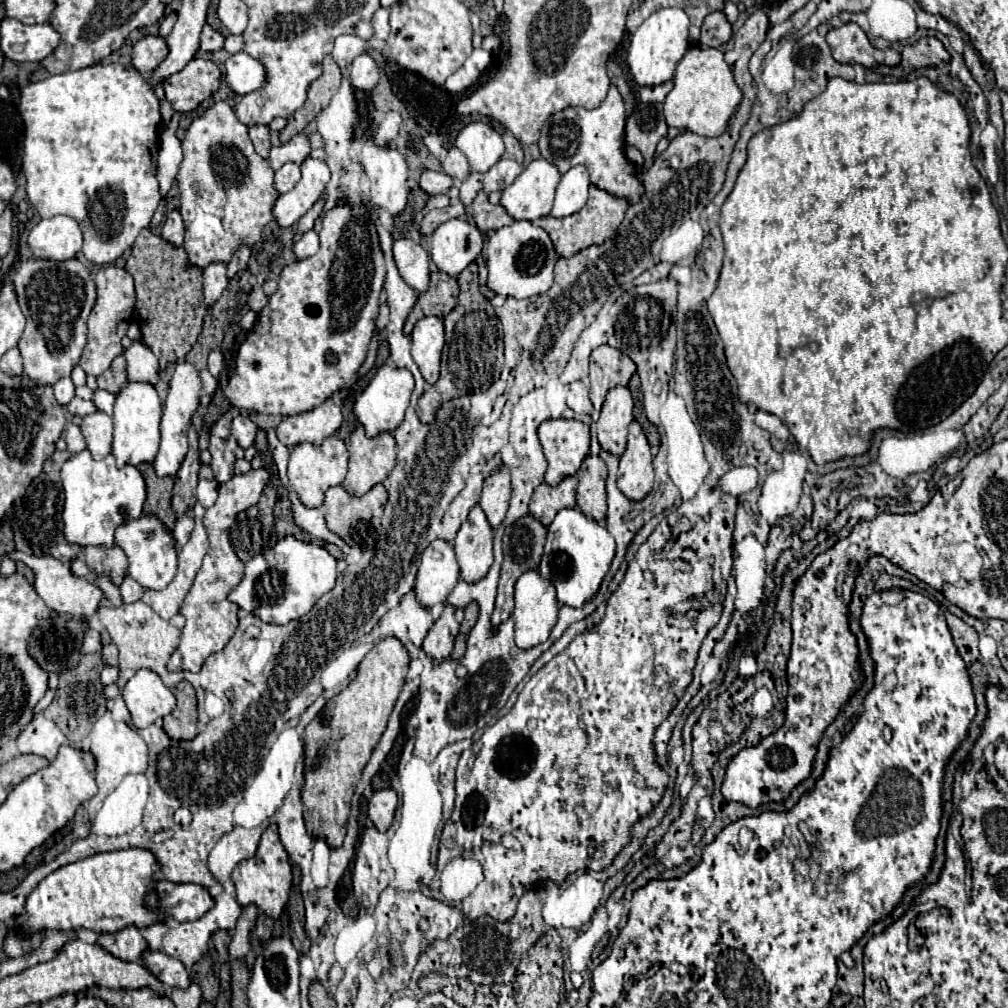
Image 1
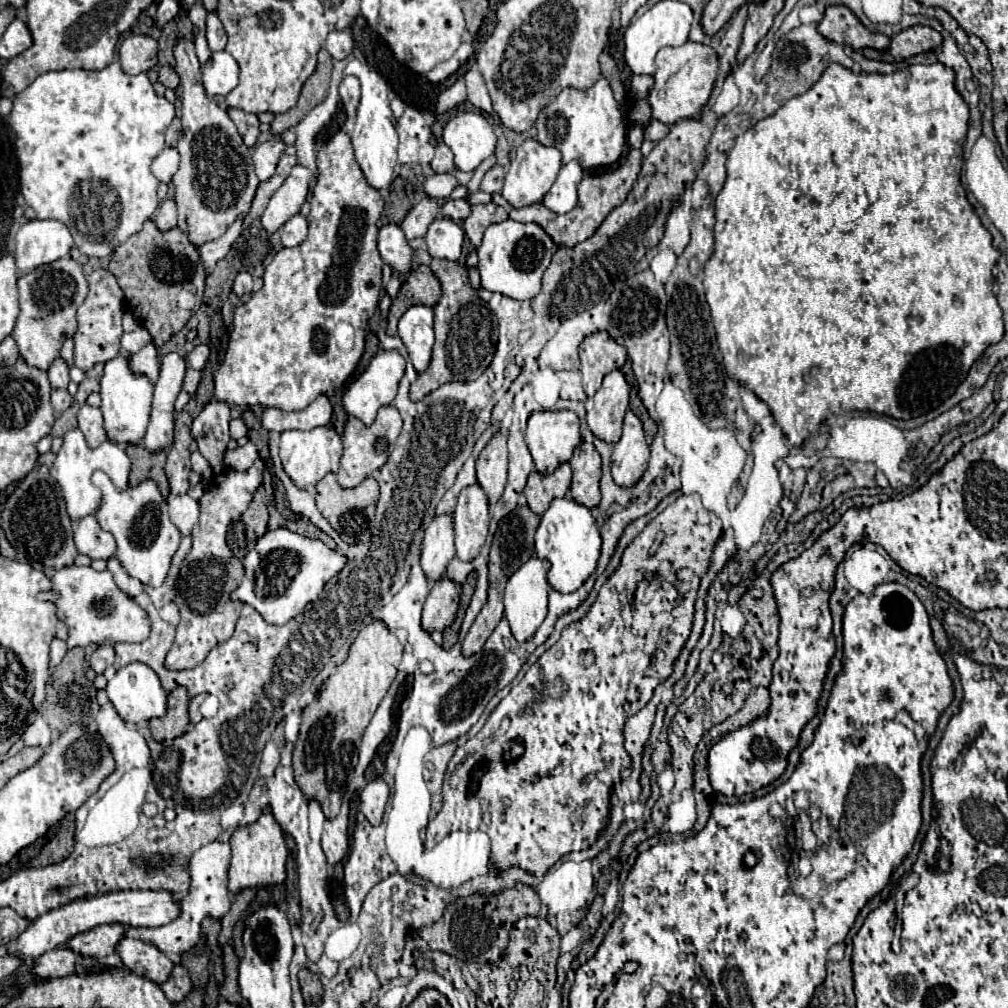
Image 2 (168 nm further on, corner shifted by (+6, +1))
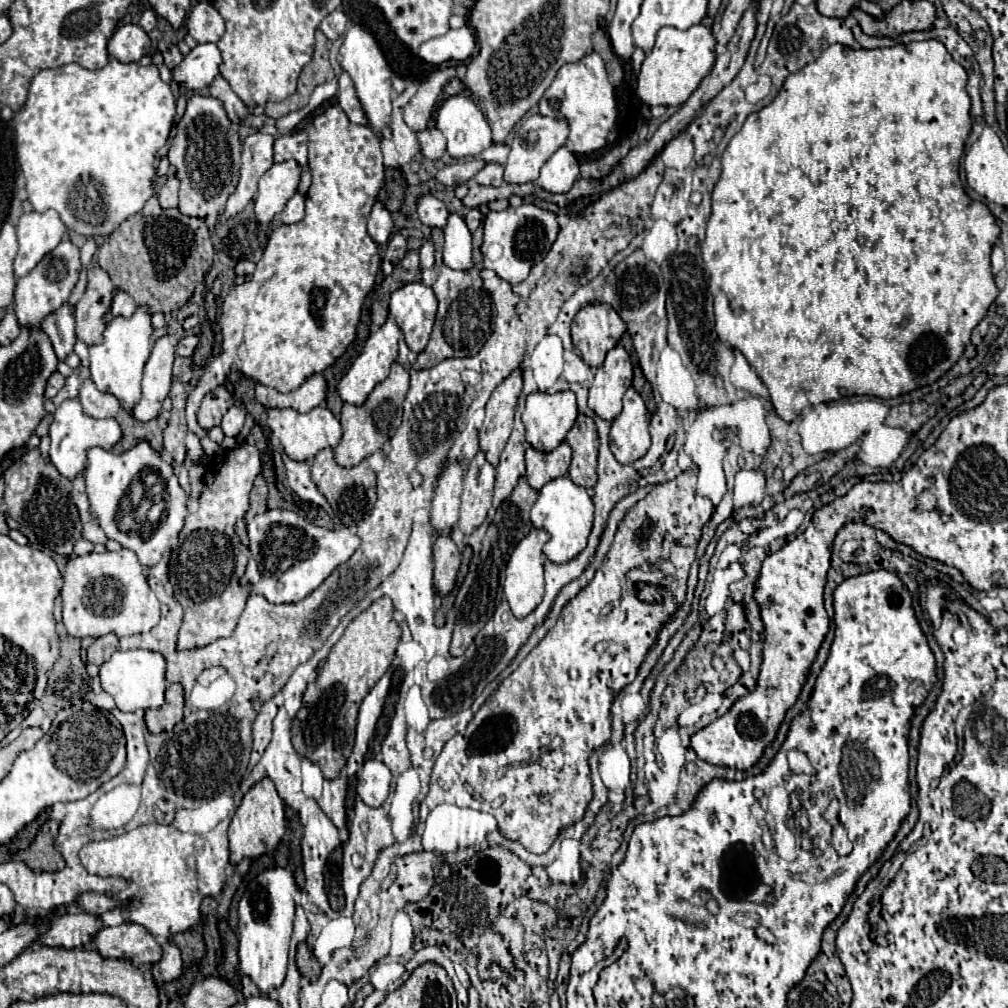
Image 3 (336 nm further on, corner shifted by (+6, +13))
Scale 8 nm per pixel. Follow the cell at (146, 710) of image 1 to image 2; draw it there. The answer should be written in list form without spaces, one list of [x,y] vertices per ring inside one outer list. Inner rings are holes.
[[[128,664],[124,668],[120,668],[116,672],[116,676],[108,682],[106,686],[106,694],[110,698],[110,702],[114,704],[116,712],[122,716],[122,720],[126,722],[146,722],[146,720],[152,720],[152,718],[158,718],[158,716],[164,716],[166,714],[166,690],[160,686],[160,680],[156,676],[156,672],[146,666],[146,664]]]

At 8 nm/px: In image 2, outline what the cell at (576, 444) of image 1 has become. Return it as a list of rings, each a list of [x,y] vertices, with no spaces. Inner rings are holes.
[[[570,410],[562,412],[534,412],[528,418],[526,426],[526,444],[534,458],[536,470],[542,476],[552,474],[560,464],[568,462],[572,456],[572,450],[580,444],[580,432],[578,432],[578,416]]]

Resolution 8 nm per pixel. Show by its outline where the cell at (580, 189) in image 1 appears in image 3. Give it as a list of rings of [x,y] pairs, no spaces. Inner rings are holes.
[[[562,146],[542,166],[540,178],[536,180],[536,184],[540,188],[544,188],[546,192],[558,192],[560,194],[560,192],[568,192],[578,178],[580,178],[578,160],[566,146]]]

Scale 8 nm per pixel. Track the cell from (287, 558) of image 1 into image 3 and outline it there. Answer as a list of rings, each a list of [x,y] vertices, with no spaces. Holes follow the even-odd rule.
[[[280,508],[254,516],[254,520],[248,522],[248,538],[252,558],[242,582],[256,588],[256,592],[272,604],[304,600],[360,546],[360,538],[348,528],[326,530],[306,522],[296,512]]]

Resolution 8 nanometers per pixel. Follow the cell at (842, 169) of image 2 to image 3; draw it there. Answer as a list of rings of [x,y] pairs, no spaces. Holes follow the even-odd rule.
[[[924,40],[924,42],[910,42],[910,44],[896,44],[892,48],[848,48],[842,44],[832,44],[828,46],[812,64],[806,64],[802,70],[790,74],[784,80],[784,86],[780,88],[778,96],[764,106],[758,112],[752,112],[742,130],[730,140],[730,144],[726,146],[724,154],[722,154],[722,176],[716,182],[714,190],[712,190],[712,214],[708,220],[708,230],[706,230],[706,238],[702,242],[702,261],[704,270],[709,272],[708,289],[714,296],[714,314],[716,314],[716,332],[720,336],[720,340],[732,348],[738,348],[748,364],[756,370],[756,374],[760,376],[760,380],[766,384],[768,392],[770,392],[770,400],[774,404],[776,414],[786,420],[792,422],[798,412],[808,406],[808,404],[820,404],[820,402],[830,402],[830,400],[840,400],[840,396],[878,396],[878,398],[896,398],[900,394],[912,392],[914,388],[926,386],[936,382],[940,376],[944,376],[962,356],[964,348],[970,344],[970,334],[974,330],[974,326],[984,318],[984,314],[988,312],[990,304],[996,300],[998,296],[998,288],[994,284],[994,274],[990,268],[990,252],[994,242],[998,240],[1000,228],[996,224],[996,218],[992,216],[992,212],[988,210],[988,206],[984,202],[976,202],[972,200],[960,182],[958,170],[960,170],[960,158],[964,154],[964,144],[966,138],[970,136],[972,130],[972,118],[970,118],[970,96],[966,92],[966,70],[950,56],[950,52],[946,50],[946,46],[940,40]]]

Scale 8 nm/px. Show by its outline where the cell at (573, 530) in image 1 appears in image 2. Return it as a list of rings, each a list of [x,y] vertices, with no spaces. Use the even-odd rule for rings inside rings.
[[[570,498],[552,500],[550,508],[542,514],[540,528],[536,532],[536,556],[550,562],[548,584],[562,594],[576,592],[594,574],[600,548],[602,538],[592,512]]]

